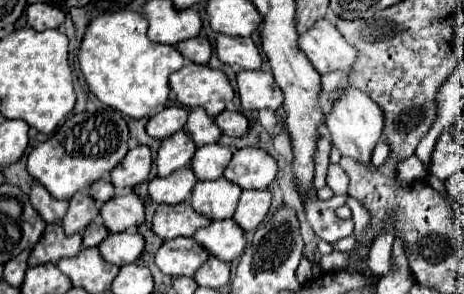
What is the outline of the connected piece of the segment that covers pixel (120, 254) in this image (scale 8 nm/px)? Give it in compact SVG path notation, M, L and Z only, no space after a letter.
M137 231L111 233L99 245L101 257L107 263L113 263L113 265L119 265L119 267L137 261L141 257L143 249L145 249L145 239Z

